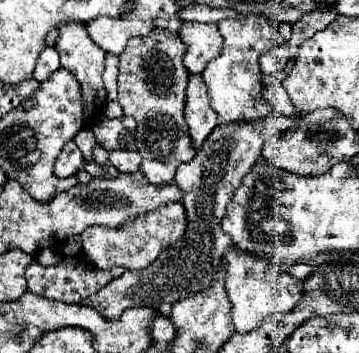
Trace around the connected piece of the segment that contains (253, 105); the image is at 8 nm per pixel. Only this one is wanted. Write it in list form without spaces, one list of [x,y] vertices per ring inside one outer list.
[[[249,16],[249,18],[227,18],[219,22],[219,32],[223,36],[223,50],[221,56],[211,60],[203,70],[203,80],[209,90],[209,100],[213,110],[219,114],[223,124],[231,122],[251,122],[265,118],[271,114],[270,106],[261,100],[261,70],[259,70],[259,56],[265,50],[271,50],[285,42],[281,32],[275,28],[273,20],[267,16]]]

